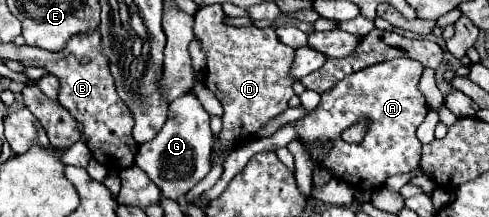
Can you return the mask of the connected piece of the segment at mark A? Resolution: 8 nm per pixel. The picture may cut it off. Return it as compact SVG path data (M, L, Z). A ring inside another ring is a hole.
M398 58L398 60L388 60L388 62L380 62L376 66L368 66L366 70L358 70L350 76L346 76L344 80L340 80L332 90L322 94L320 104L304 118L300 118L296 122L296 138L300 142L306 144L330 144L328 154L322 160L322 166L336 178L346 180L348 184L352 184L358 190L378 190L384 180L388 176L400 174L400 172L410 172L412 168L418 166L420 162L420 150L422 150L422 142L416 136L416 128L424 122L428 106L424 96L418 90L418 80L422 74L424 66L420 62L408 60L408 58ZM360 118L370 118L370 128L364 136L364 140L360 144L348 144L342 140L342 132L358 122Z

